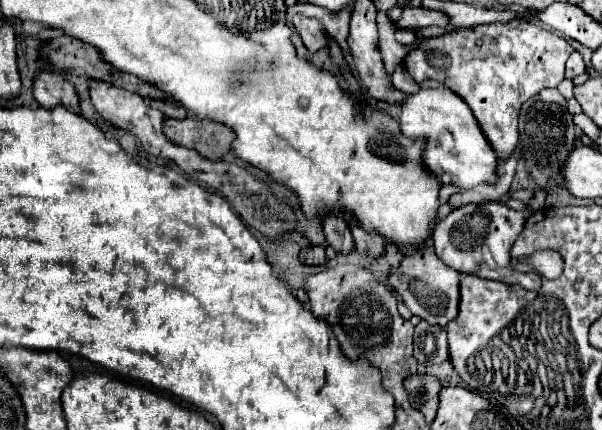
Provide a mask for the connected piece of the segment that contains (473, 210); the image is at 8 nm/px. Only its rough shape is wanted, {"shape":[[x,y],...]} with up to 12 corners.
{"shape":[[465,204],[439,220],[435,254],[459,272],[541,288],[511,268],[531,210]]}

